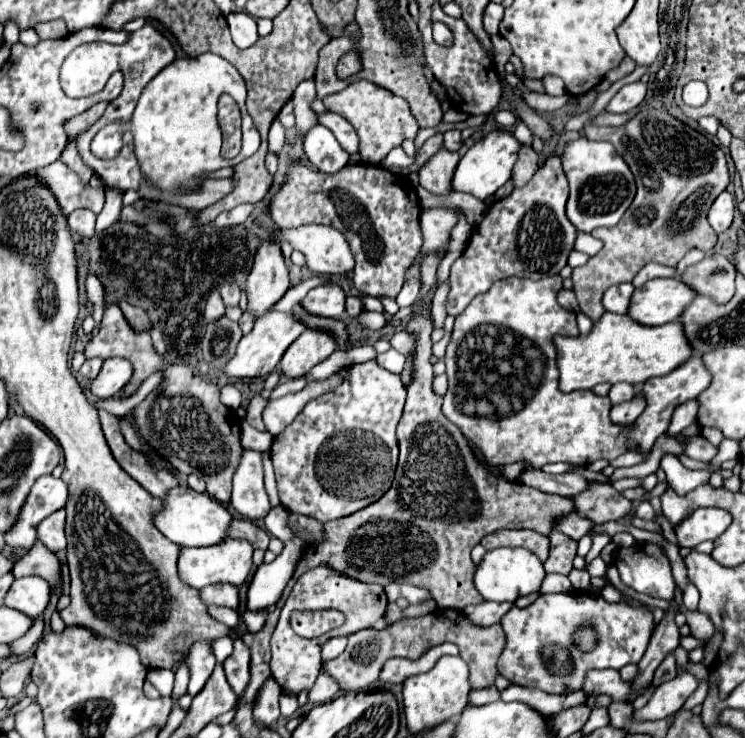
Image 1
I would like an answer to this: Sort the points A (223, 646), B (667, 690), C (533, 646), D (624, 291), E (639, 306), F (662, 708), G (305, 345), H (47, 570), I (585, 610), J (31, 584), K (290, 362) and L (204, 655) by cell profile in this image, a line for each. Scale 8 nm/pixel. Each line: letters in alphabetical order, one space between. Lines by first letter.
A
B F
C I
D
E
G K
H
J
L

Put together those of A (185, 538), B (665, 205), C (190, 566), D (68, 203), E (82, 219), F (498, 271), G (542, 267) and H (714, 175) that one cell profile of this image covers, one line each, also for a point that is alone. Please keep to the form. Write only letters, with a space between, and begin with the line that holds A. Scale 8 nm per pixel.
A
B H
C
D
E
F G

